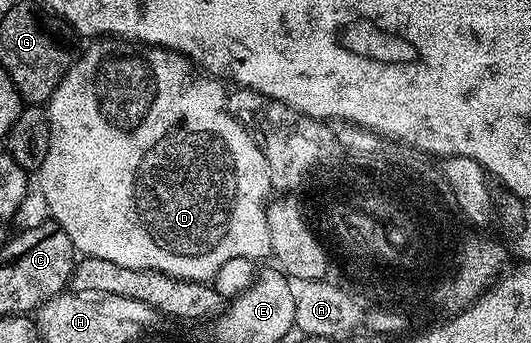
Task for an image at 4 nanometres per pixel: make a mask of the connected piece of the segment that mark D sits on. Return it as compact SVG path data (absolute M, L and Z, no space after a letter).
M100 36L86 43L88 46L84 48L83 55L76 57L71 63L69 72L61 80L61 84L57 84L57 88L53 92L53 96L45 103L45 109L49 122L49 150L45 155L45 160L37 169L39 183L37 189L41 196L45 198L48 205L50 217L58 229L65 232L69 236L69 240L75 246L76 251L80 255L96 258L97 260L109 260L113 264L121 264L121 268L133 268L134 270L152 270L153 272L161 272L170 278L180 278L181 280L193 280L194 282L210 283L214 279L215 274L221 268L221 264L226 264L228 260L234 260L236 256L249 258L252 260L260 260L259 258L267 258L270 255L269 225L266 219L269 199L273 194L271 184L271 173L269 172L269 164L265 164L265 156L261 156L261 148L255 143L255 138L251 135L251 131L247 129L243 123L238 122L236 118L227 110L228 91L223 90L224 83L220 79L210 76L199 76L203 78L194 78L191 75L193 71L192 63L188 62L182 54L178 54L176 50L164 50L162 46L145 46L136 44L130 40L124 40L118 36Z

